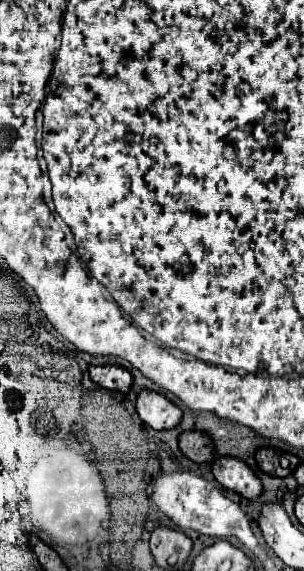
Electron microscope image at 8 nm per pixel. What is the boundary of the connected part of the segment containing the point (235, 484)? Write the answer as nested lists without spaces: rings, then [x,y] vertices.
[[[232,456],[214,458],[212,474],[224,488],[242,494],[244,498],[256,498],[262,492],[258,476],[238,458]]]

